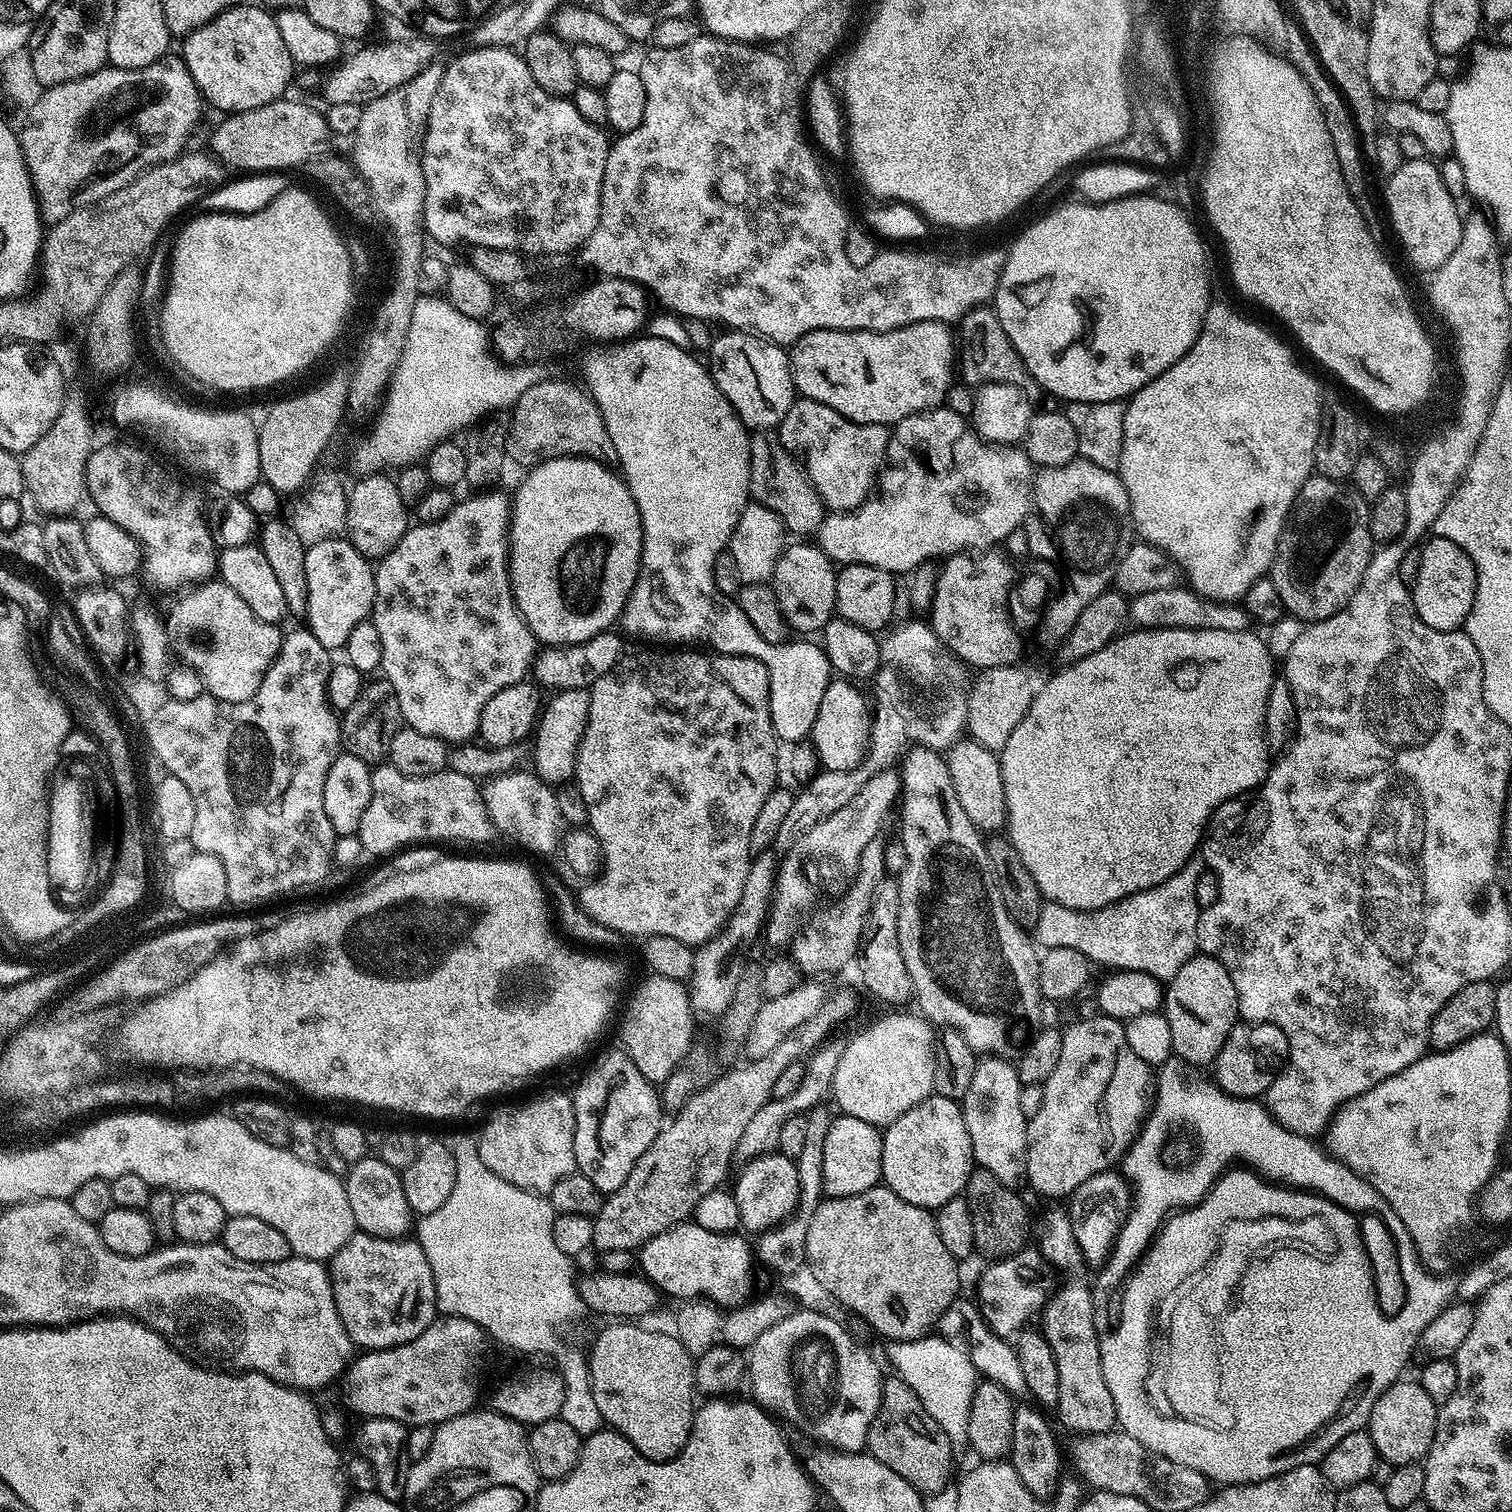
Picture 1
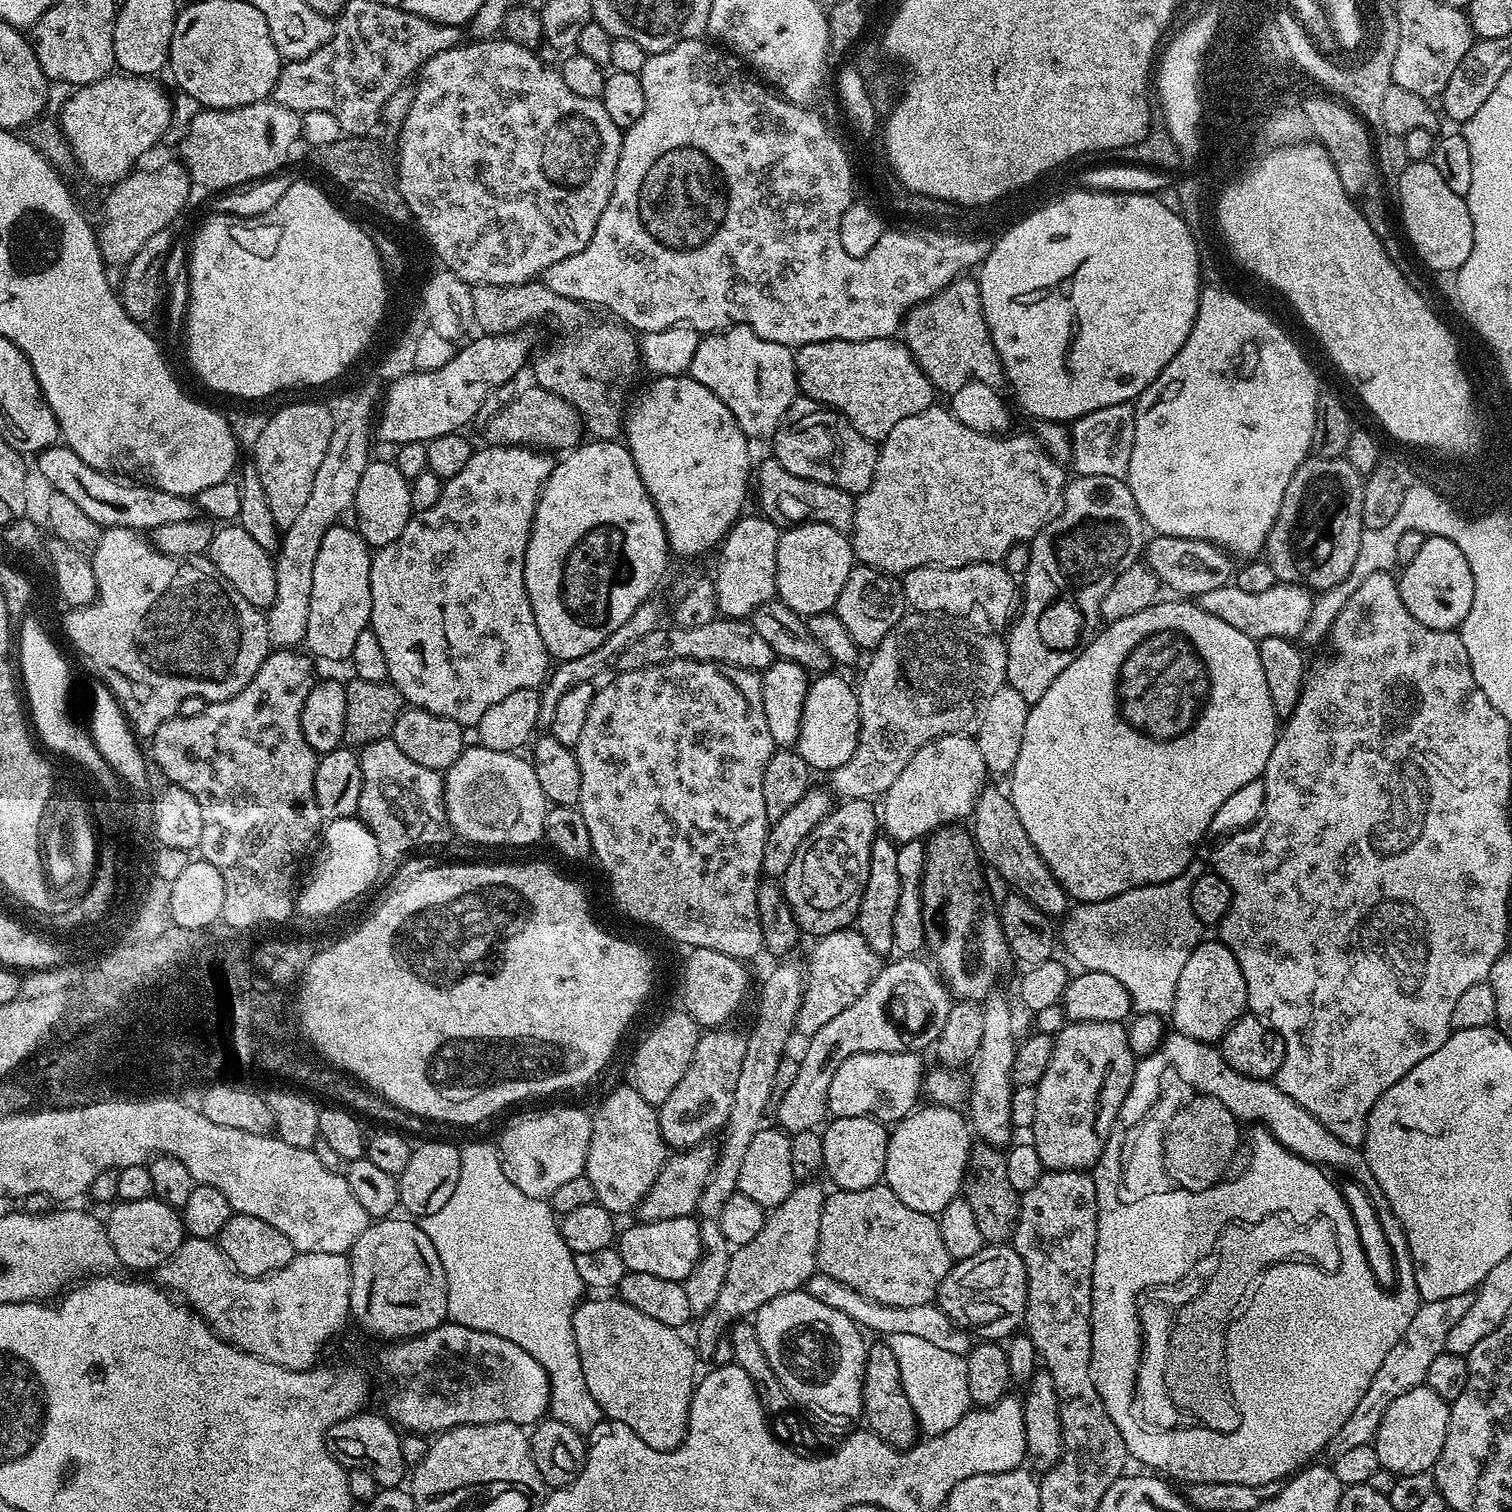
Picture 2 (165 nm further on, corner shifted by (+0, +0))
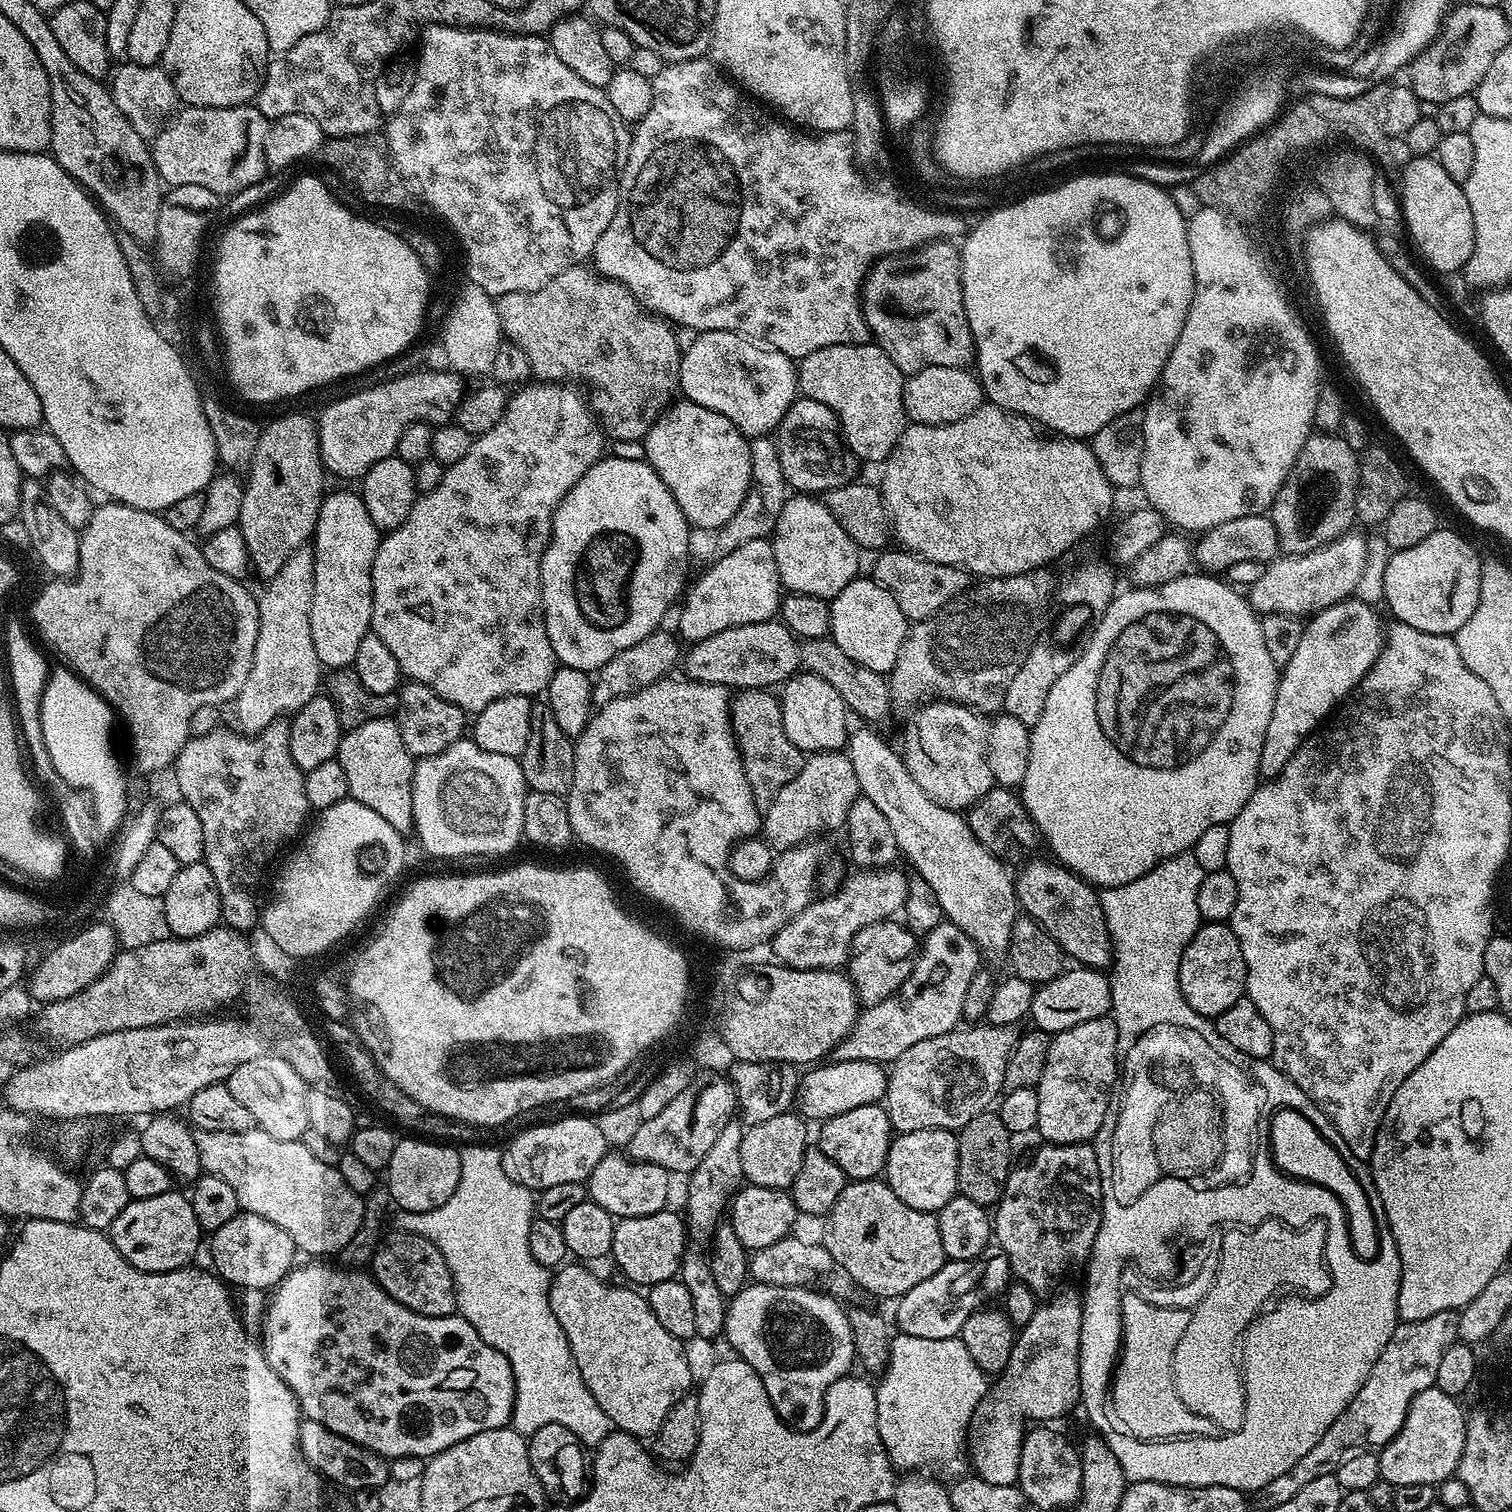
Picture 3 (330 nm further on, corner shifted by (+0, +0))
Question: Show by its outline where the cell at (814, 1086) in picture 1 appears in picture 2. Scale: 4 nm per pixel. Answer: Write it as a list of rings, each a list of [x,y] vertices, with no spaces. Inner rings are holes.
[[[916,954],[905,955],[896,958],[893,964],[885,963],[874,982],[866,986],[862,998],[850,1002],[842,1014],[830,1018],[822,1030],[807,1037],[804,1056],[799,1057],[798,1074],[790,1090],[774,1105],[775,1123],[783,1131],[789,1134],[810,1132],[825,1123],[829,1115],[830,1082],[834,1082],[834,1074],[846,1058],[859,1052],[911,1052],[927,1044],[928,1047],[935,1045],[954,1000],[933,965],[920,958]]]

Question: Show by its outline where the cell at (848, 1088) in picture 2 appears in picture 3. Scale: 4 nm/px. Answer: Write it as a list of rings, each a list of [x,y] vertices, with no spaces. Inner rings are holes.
[[[873,1060],[824,1062],[819,1066],[809,1067],[805,1072],[808,1073],[799,1077],[794,1097],[795,1107],[805,1121],[823,1122],[838,1114],[846,1114],[846,1110],[854,1110],[854,1106],[881,1103],[888,1088],[885,1069]]]

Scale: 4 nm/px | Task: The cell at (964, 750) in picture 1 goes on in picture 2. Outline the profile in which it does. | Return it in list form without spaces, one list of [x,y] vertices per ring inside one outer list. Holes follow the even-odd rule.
[[[986,786],[976,800],[976,809],[970,817],[971,835],[975,847],[982,860],[985,860],[1006,883],[1013,893],[1026,897],[1031,904],[1038,906],[1045,914],[1060,918],[1069,911],[1070,897],[1060,885],[1059,880],[1052,877],[1042,854],[1030,842],[1030,834],[1022,827],[1022,818],[1018,810],[1014,810],[1009,793],[1000,788]]]

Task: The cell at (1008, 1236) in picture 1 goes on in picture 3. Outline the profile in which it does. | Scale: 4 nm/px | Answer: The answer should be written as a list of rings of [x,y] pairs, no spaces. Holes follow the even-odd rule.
[[[996,1110],[978,1114],[978,1118],[970,1118],[970,1122],[966,1122],[966,1126],[959,1129],[956,1137],[958,1146],[956,1186],[959,1195],[970,1198],[970,1202],[978,1202],[986,1209],[991,1209],[1000,1201],[1006,1186],[1006,1178],[1014,1164],[1012,1140],[1013,1133],[1008,1132],[1006,1126],[1002,1126],[1002,1118]]]

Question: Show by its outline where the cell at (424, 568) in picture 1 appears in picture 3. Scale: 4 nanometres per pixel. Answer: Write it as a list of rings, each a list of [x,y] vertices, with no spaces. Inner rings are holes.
[[[528,382],[519,390],[513,391],[508,398],[508,409],[502,418],[490,430],[473,439],[466,458],[447,465],[442,482],[434,486],[434,490],[423,493],[417,499],[415,506],[406,514],[406,522],[394,531],[387,533],[381,539],[378,550],[374,554],[372,567],[372,626],[387,648],[394,654],[400,667],[401,677],[407,678],[413,684],[430,686],[434,694],[446,698],[446,702],[454,702],[465,714],[481,712],[490,702],[507,696],[539,697],[547,693],[550,678],[554,678],[558,661],[554,654],[554,646],[550,646],[550,638],[544,621],[544,603],[540,589],[540,567],[548,539],[552,537],[552,519],[560,500],[605,455],[604,443],[606,437],[600,426],[600,421],[583,395],[575,392],[568,382]]]

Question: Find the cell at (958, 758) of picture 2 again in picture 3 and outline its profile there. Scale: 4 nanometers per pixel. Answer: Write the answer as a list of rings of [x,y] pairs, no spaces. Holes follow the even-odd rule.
[[[939,698],[921,703],[913,712],[916,713],[904,728],[902,747],[910,778],[938,806],[953,810],[971,808],[994,786],[987,758],[989,721],[974,708]]]

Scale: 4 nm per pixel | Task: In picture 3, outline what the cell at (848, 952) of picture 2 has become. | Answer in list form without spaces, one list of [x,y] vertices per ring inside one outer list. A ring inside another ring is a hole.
[[[889,918],[879,920],[870,926],[862,926],[858,934],[852,939],[852,951],[846,965],[846,975],[856,988],[856,999],[861,1005],[877,1004],[892,995],[902,986],[902,982],[912,972],[912,962],[918,955],[918,936],[905,927],[899,919]]]

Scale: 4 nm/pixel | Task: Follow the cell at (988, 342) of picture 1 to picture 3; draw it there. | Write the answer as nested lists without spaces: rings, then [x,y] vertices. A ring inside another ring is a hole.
[[[933,240],[910,252],[881,256],[864,277],[862,307],[871,339],[905,377],[926,366],[967,369],[973,363],[976,344],[966,322],[960,248],[954,245],[952,240]]]

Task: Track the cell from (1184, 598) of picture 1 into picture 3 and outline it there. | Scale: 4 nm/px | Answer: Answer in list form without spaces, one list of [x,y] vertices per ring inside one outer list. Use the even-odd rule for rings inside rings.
[[[1349,530],[1334,542],[1301,556],[1281,555],[1264,565],[1262,578],[1247,589],[1248,603],[1257,614],[1285,612],[1297,618],[1311,618],[1316,613],[1349,599],[1355,593],[1358,578],[1366,566],[1367,539]]]

